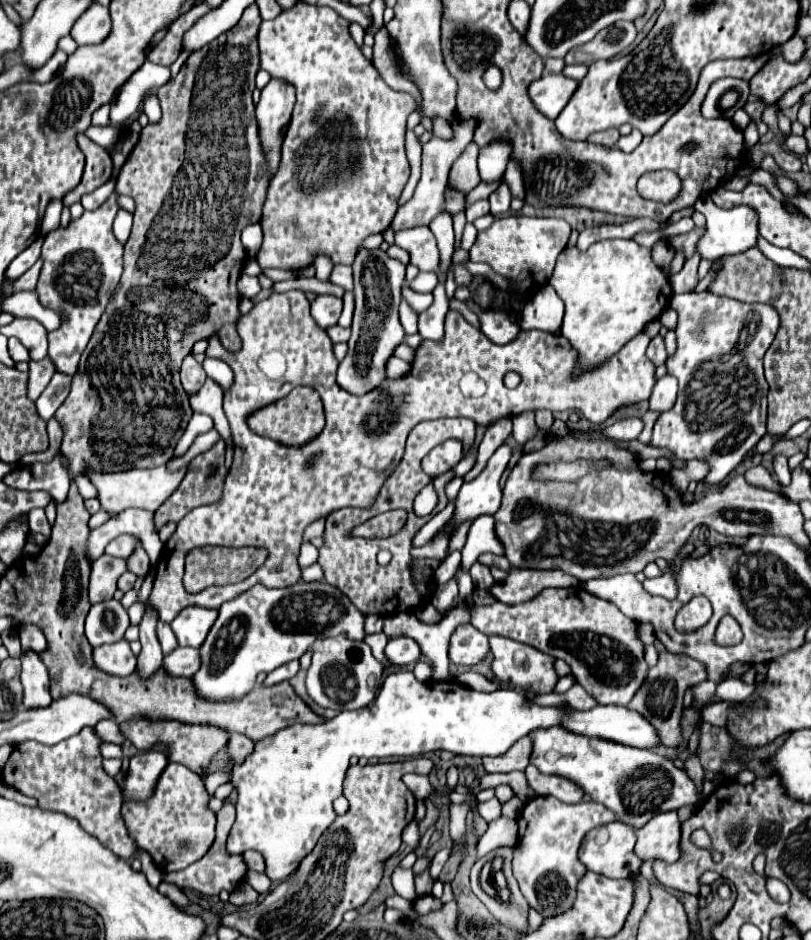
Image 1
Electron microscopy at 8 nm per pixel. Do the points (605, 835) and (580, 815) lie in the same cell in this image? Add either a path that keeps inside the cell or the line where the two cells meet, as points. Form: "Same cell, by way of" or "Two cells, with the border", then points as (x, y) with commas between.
Two cells, with the border (588, 870), (581, 863), (578, 856), (583, 837), (591, 829), (616, 820)

